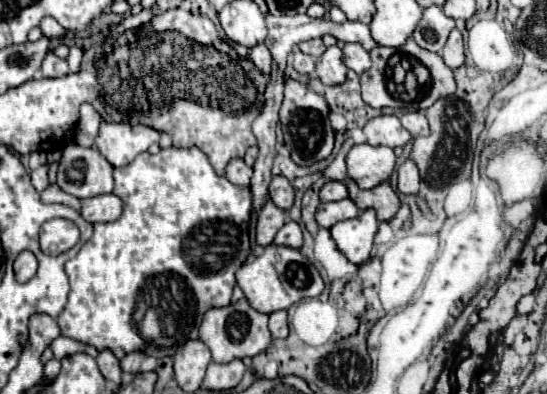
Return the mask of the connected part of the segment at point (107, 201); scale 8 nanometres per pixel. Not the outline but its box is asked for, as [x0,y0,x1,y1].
[81,195,123,223]

